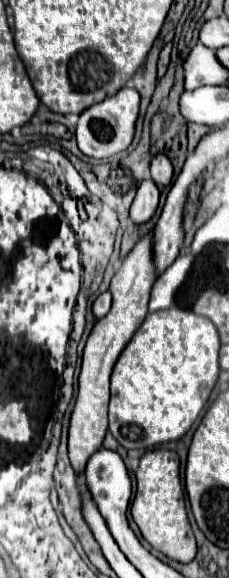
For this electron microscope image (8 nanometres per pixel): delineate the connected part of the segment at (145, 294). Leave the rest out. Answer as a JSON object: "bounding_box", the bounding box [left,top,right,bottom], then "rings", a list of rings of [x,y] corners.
{"bounding_box":[68,232,156,472],"rings":[[[152,232],[144,238],[138,240],[134,250],[122,260],[118,272],[112,278],[110,292],[114,296],[110,312],[96,322],[92,328],[86,348],[84,348],[84,358],[82,358],[82,370],[80,370],[80,384],[78,384],[78,398],[76,406],[72,410],[70,418],[70,438],[68,438],[68,454],[70,462],[76,472],[82,472],[86,466],[88,458],[102,446],[104,434],[108,430],[108,398],[110,398],[110,374],[112,368],[120,356],[120,352],[126,348],[138,326],[144,322],[148,314],[148,300],[150,300],[150,290],[156,278],[154,270],[154,260],[152,260],[152,248],[150,248]]]}

